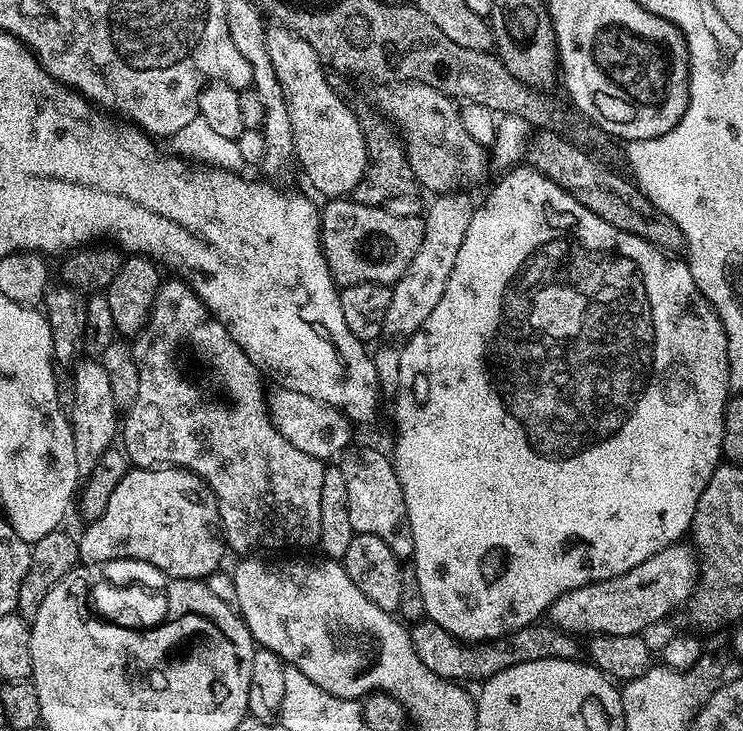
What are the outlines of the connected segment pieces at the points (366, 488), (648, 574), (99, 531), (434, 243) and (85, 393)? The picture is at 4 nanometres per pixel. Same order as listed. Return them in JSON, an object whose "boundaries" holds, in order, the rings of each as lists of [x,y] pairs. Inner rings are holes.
{"boundaries":[[[[358,444],[345,448],[338,460],[338,466],[346,478],[346,498],[350,501],[353,533],[374,534],[374,538],[382,538],[382,542],[394,550],[396,557],[411,557],[414,538],[410,518],[406,514],[406,502],[402,498],[402,486],[396,477],[396,467],[385,453],[383,456],[368,444]]],[[[677,542],[658,550],[646,562],[638,562],[634,570],[614,578],[599,580],[562,594],[550,605],[546,616],[551,627],[584,638],[602,634],[647,633],[651,624],[664,620],[675,608],[680,608],[692,598],[696,581],[700,579],[700,565],[695,547],[688,542]]],[[[157,466],[154,468],[138,468],[133,467],[124,477],[122,482],[118,482],[118,487],[114,490],[110,502],[106,505],[106,510],[102,514],[102,518],[91,521],[87,525],[88,528],[84,533],[79,533],[78,543],[80,546],[80,564],[112,564],[115,560],[141,560],[144,564],[149,564],[152,568],[157,568],[160,572],[165,572],[168,578],[177,580],[204,580],[212,572],[217,571],[221,567],[220,559],[226,553],[226,545],[224,542],[224,534],[220,527],[220,515],[218,514],[218,506],[216,505],[216,495],[209,490],[207,484],[200,477],[192,472],[187,472],[185,468],[174,468],[171,466]]],[[[463,191],[451,194],[440,194],[432,205],[427,205],[423,213],[424,233],[422,246],[418,246],[418,254],[406,266],[402,278],[391,285],[392,297],[390,307],[386,310],[384,331],[390,337],[407,338],[430,318],[434,306],[442,302],[442,294],[446,294],[446,282],[450,282],[450,270],[454,270],[454,258],[458,258],[458,249],[462,246],[462,238],[466,238],[466,226],[470,226],[470,218],[474,211],[474,203]]],[[[84,358],[75,367],[70,376],[73,382],[70,423],[74,434],[74,462],[78,462],[78,474],[83,478],[98,466],[98,458],[102,458],[105,450],[113,447],[115,440],[112,439],[118,436],[118,409],[110,391],[110,374],[99,359]]]]}

